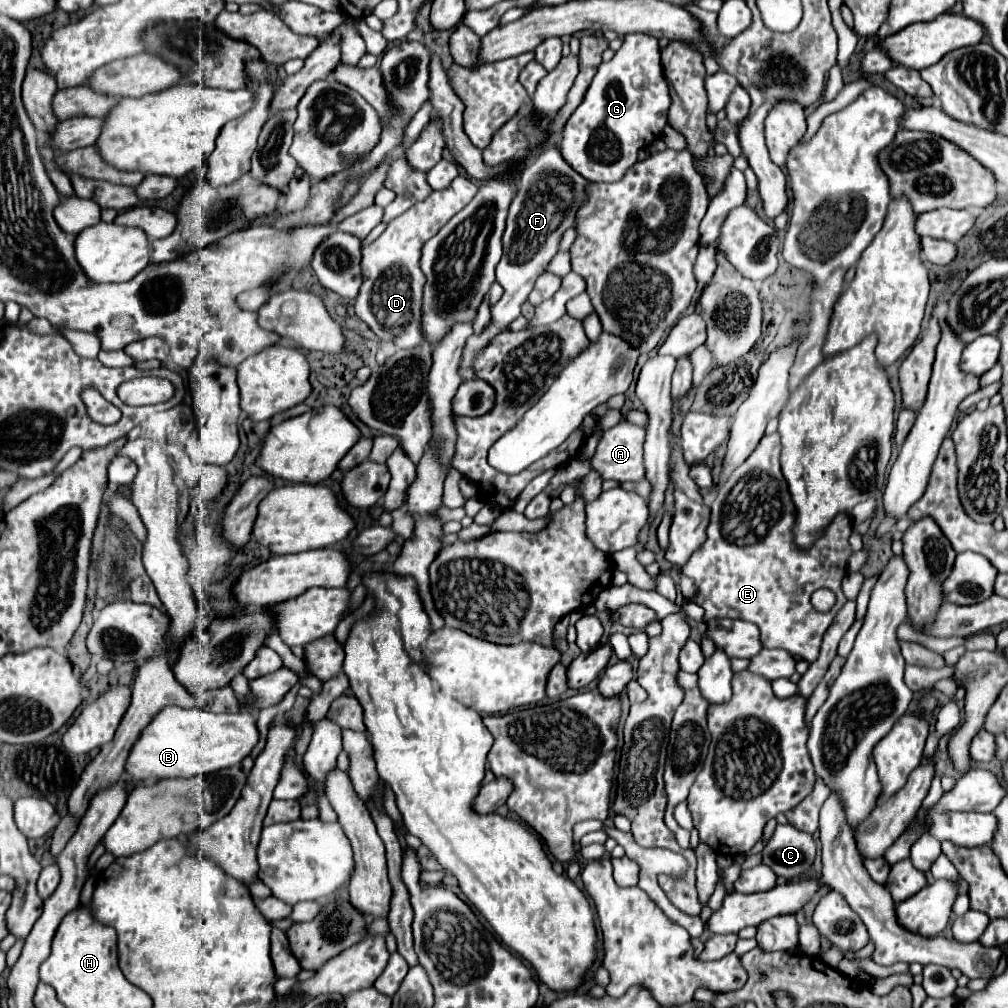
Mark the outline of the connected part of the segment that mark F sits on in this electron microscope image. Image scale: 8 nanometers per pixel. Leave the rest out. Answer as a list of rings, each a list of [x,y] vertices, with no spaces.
[[[551,146],[549,150],[543,150],[521,174],[519,192],[515,200],[511,202],[509,216],[507,216],[507,228],[503,234],[503,256],[497,264],[497,282],[503,286],[501,300],[491,308],[491,324],[485,328],[483,334],[471,336],[463,350],[463,366],[471,366],[473,358],[481,348],[485,348],[493,336],[503,332],[507,324],[511,324],[521,314],[521,304],[527,300],[535,280],[539,274],[547,270],[547,264],[551,258],[559,252],[559,242],[563,232],[573,226],[575,214],[581,208],[581,202],[585,202],[585,190],[591,182],[585,182],[581,174],[577,174],[565,158],[561,158],[561,152],[557,146]]]

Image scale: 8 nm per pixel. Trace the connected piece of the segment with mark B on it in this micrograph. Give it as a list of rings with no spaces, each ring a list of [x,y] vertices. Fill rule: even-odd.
[[[165,706],[157,718],[141,732],[141,738],[133,744],[131,754],[127,756],[125,762],[125,772],[129,774],[131,780],[147,780],[147,778],[191,778],[191,776],[201,776],[207,772],[215,772],[227,766],[237,766],[241,760],[251,754],[253,746],[259,740],[259,732],[255,726],[255,718],[249,712],[237,712],[237,714],[213,714],[205,712],[199,708],[179,708],[179,706]]]

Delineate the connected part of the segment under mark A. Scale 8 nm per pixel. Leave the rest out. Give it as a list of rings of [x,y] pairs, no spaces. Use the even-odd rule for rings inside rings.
[[[621,420],[601,436],[591,458],[591,468],[599,472],[603,480],[637,482],[645,474],[643,442],[645,430],[627,420]]]

